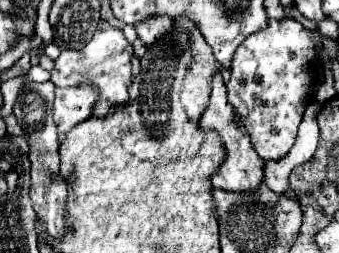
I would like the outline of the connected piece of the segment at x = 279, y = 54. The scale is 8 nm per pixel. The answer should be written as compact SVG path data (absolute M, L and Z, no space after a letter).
M269 19L267 27L253 33L233 53L231 79L227 81L227 97L233 105L237 123L249 135L255 151L263 159L281 161L295 143L297 127L303 119L315 85L319 83L319 59L311 31L301 23L285 19Z

